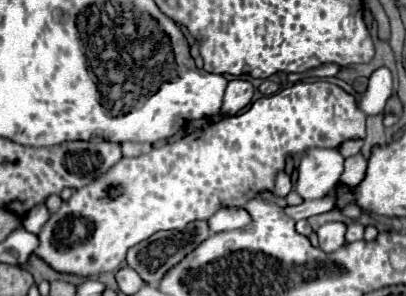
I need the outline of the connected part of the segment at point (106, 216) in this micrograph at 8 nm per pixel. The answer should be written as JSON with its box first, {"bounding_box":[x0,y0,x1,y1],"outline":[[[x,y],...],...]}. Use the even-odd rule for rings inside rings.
{"bounding_box":[36,81,366,279],"outline":[[[328,81],[296,83],[272,97],[262,97],[242,113],[222,117],[204,131],[154,147],[140,157],[122,157],[108,173],[90,185],[76,189],[74,195],[62,203],[58,213],[50,215],[36,235],[40,239],[36,257],[58,273],[72,273],[82,279],[114,271],[126,259],[126,251],[148,239],[152,233],[160,229],[184,229],[190,221],[210,219],[220,207],[244,207],[262,191],[272,191],[274,177],[284,169],[286,155],[298,155],[308,147],[334,149],[346,139],[364,137],[364,121],[366,115],[358,109],[356,99]]]}

